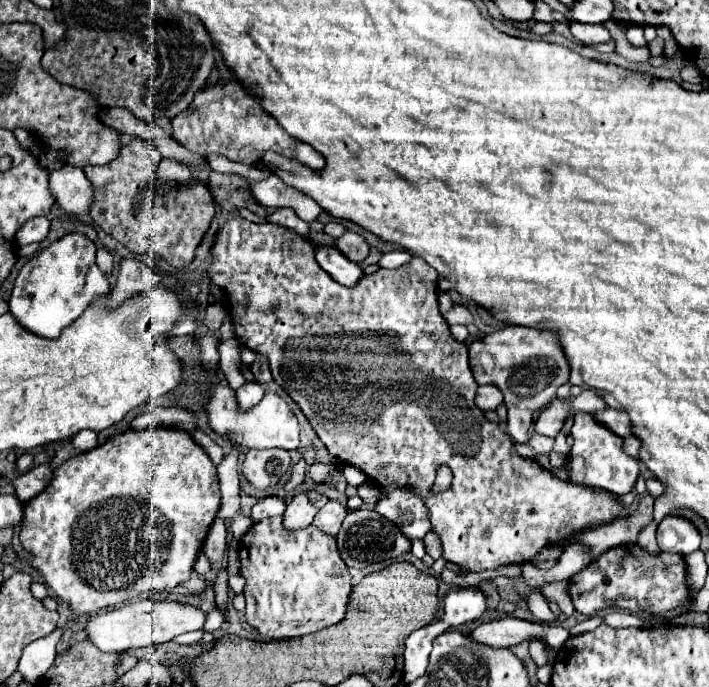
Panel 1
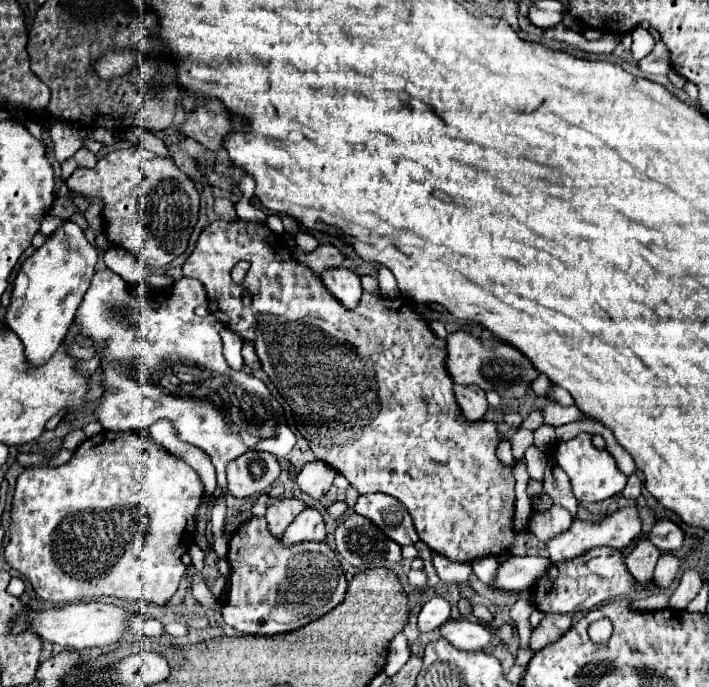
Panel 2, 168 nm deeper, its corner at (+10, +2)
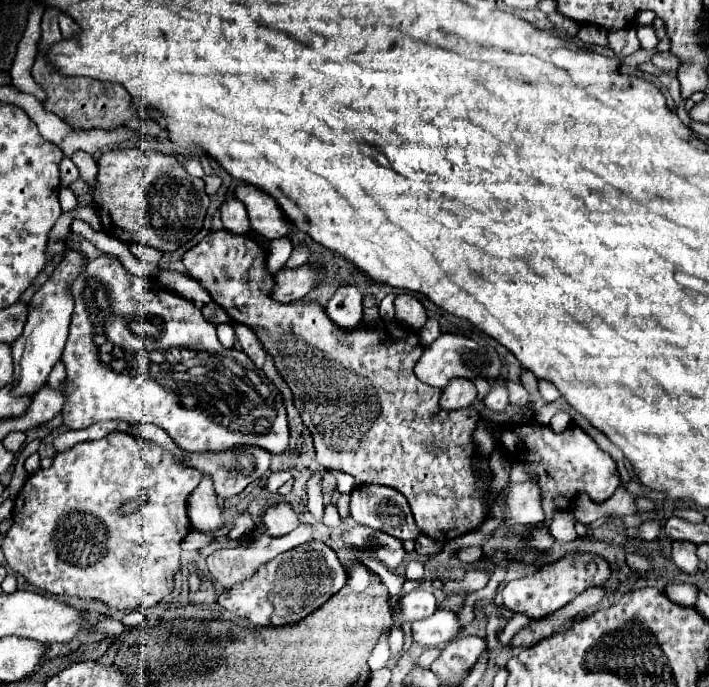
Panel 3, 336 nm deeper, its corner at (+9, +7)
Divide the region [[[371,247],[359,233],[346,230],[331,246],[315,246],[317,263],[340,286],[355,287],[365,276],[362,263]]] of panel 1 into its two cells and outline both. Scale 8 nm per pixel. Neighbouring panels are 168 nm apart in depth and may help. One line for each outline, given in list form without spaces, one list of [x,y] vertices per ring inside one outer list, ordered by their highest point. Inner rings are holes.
[[[346,230],[331,245],[333,249],[340,251],[349,261],[362,264],[371,252],[371,247],[365,238],[359,233]]]
[[[315,246],[315,257],[320,267],[340,286],[355,287],[365,276],[364,265],[349,261],[332,246]]]

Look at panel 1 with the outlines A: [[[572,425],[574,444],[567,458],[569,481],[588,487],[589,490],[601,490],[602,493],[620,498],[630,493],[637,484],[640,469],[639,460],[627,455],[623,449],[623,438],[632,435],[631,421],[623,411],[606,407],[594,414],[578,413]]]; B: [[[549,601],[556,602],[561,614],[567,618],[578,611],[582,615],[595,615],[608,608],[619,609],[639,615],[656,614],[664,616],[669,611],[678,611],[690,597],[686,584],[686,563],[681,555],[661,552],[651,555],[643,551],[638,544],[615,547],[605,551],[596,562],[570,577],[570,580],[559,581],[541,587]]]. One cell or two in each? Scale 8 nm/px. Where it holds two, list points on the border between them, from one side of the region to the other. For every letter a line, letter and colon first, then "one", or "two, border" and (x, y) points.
A: two, border (592, 414), (591, 416), (597, 422), (603, 424), (622, 438)
B: two, border (567, 582), (568, 597), (575, 609)

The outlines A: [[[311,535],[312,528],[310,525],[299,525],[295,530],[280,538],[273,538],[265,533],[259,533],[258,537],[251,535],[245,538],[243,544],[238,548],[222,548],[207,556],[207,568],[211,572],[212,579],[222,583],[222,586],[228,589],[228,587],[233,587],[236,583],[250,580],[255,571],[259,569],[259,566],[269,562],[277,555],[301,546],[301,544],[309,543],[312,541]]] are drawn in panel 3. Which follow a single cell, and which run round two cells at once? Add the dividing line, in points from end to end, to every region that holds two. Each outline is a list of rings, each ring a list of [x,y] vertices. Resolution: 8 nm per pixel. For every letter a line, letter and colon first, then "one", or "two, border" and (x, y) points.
A: one

